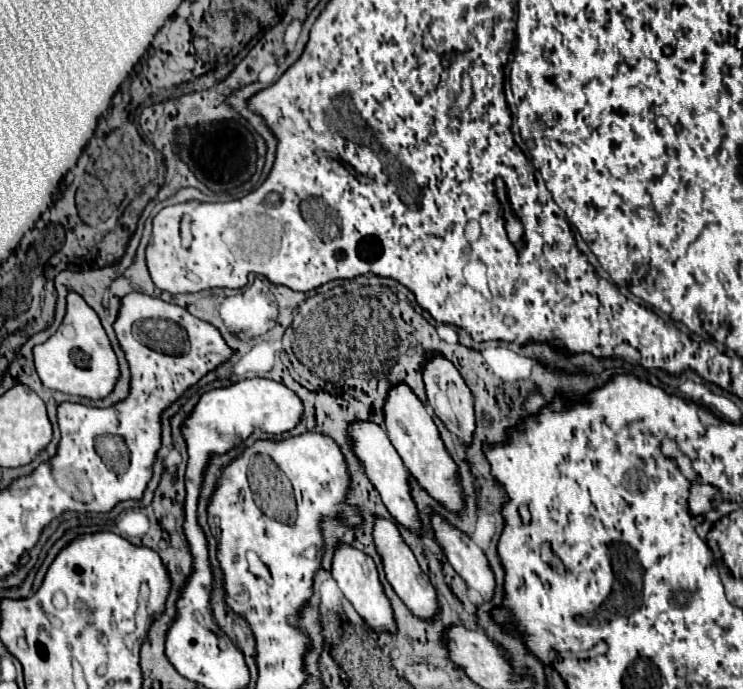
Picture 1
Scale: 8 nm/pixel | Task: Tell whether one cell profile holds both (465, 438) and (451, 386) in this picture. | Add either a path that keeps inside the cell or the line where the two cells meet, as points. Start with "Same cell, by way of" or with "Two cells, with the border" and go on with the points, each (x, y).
Same cell, by way of (459, 412)

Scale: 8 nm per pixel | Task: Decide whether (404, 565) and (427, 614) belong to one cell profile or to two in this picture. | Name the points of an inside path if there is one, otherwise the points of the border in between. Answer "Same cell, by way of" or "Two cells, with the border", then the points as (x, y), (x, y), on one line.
Same cell, by way of (417, 590)

